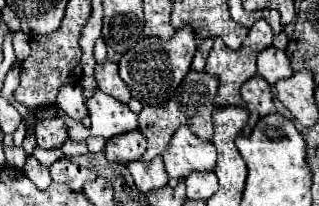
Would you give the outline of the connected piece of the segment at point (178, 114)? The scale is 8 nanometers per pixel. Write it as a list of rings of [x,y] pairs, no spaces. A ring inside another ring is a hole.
[[[190,71],[168,103],[164,103],[160,107],[144,107],[138,115],[138,129],[144,133],[144,137],[148,141],[148,149],[142,155],[142,161],[148,163],[156,155],[162,155],[170,137],[172,137],[172,133],[176,133],[176,129],[180,125],[190,125],[190,129],[200,139],[212,139],[212,109],[214,109],[216,89],[218,89],[218,81],[214,81],[212,75],[208,75],[204,71],[202,73]]]

